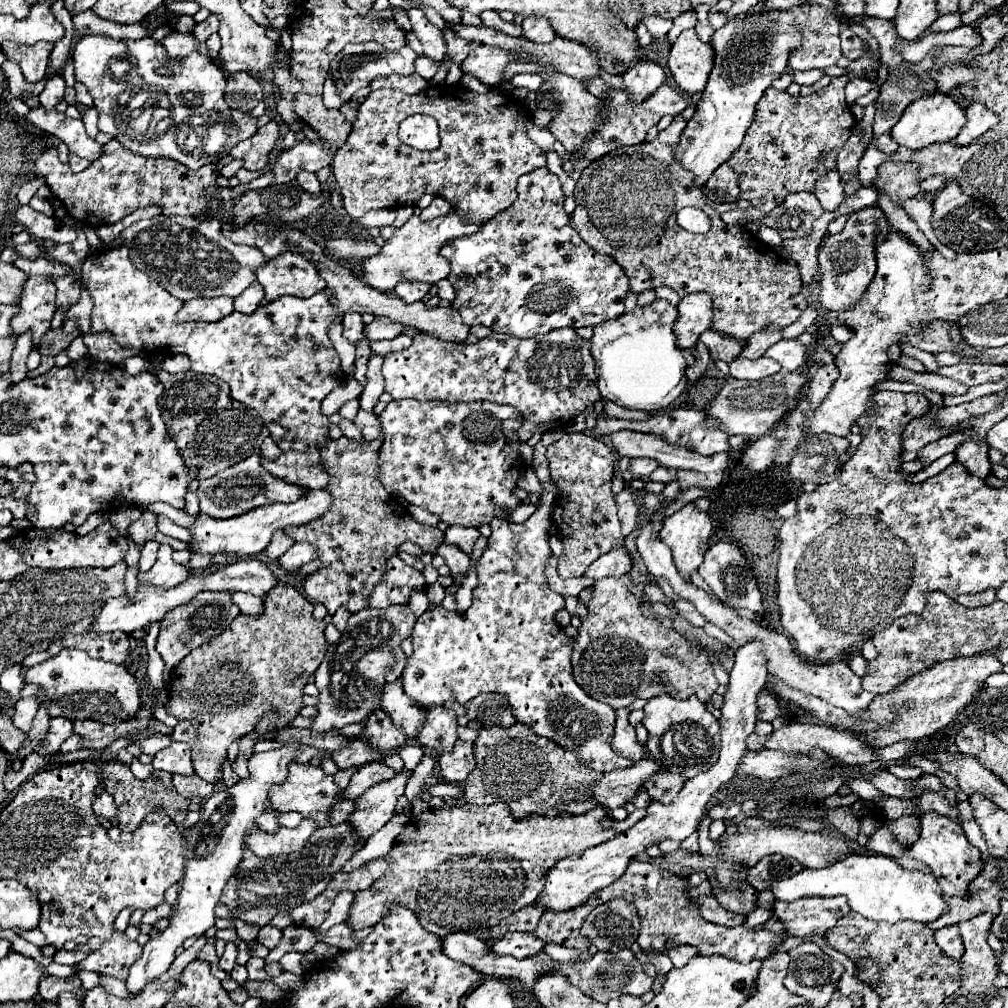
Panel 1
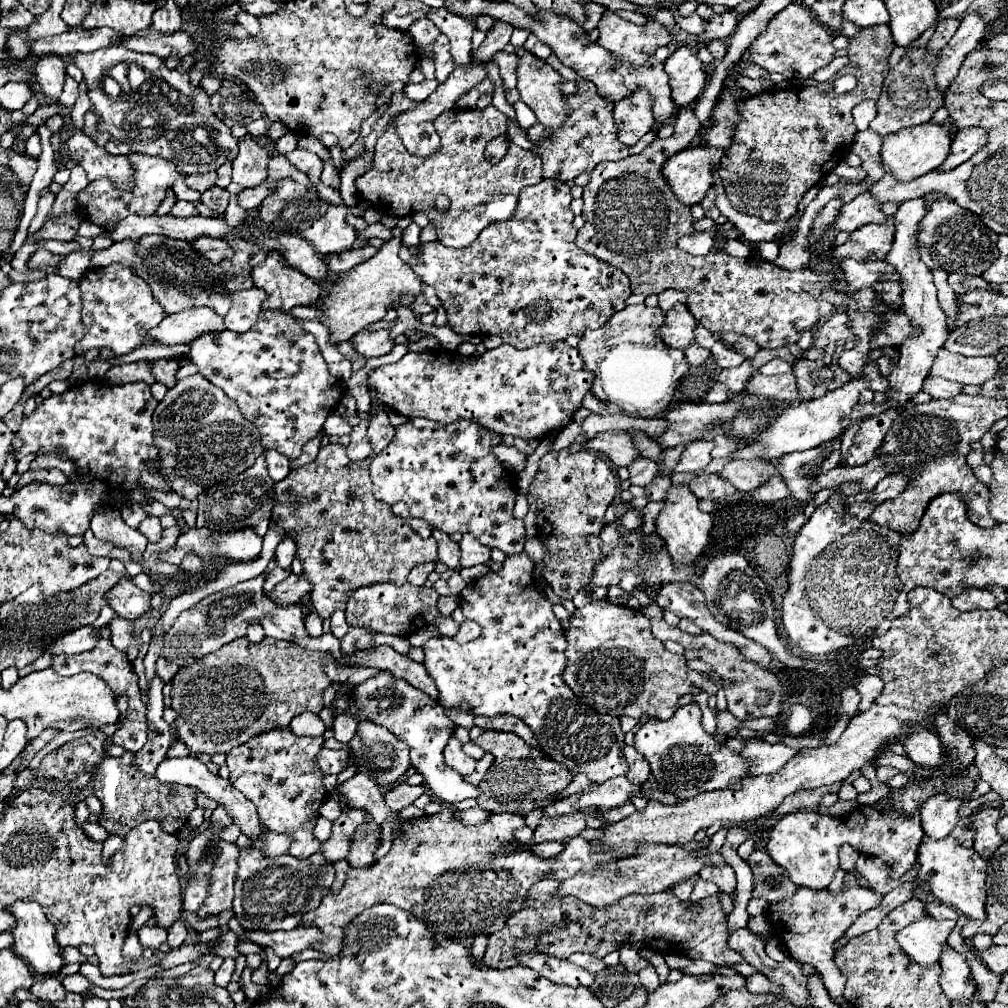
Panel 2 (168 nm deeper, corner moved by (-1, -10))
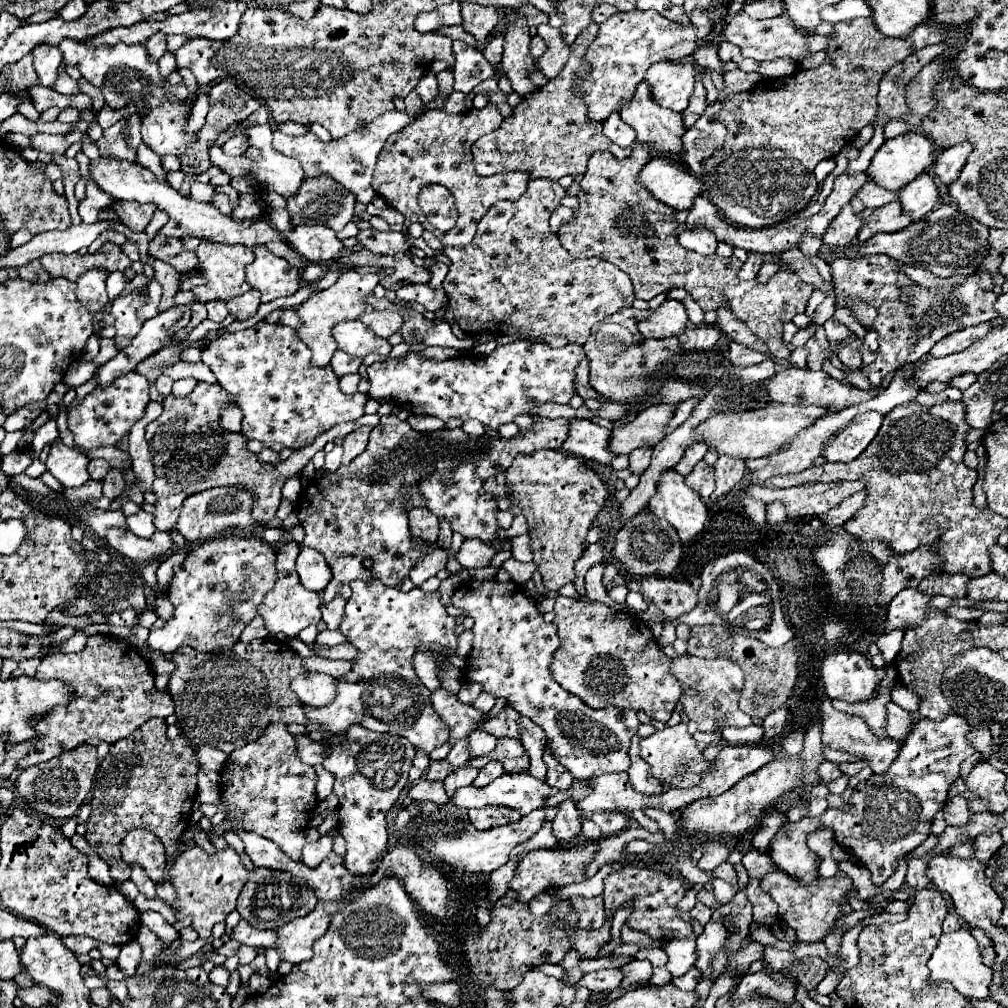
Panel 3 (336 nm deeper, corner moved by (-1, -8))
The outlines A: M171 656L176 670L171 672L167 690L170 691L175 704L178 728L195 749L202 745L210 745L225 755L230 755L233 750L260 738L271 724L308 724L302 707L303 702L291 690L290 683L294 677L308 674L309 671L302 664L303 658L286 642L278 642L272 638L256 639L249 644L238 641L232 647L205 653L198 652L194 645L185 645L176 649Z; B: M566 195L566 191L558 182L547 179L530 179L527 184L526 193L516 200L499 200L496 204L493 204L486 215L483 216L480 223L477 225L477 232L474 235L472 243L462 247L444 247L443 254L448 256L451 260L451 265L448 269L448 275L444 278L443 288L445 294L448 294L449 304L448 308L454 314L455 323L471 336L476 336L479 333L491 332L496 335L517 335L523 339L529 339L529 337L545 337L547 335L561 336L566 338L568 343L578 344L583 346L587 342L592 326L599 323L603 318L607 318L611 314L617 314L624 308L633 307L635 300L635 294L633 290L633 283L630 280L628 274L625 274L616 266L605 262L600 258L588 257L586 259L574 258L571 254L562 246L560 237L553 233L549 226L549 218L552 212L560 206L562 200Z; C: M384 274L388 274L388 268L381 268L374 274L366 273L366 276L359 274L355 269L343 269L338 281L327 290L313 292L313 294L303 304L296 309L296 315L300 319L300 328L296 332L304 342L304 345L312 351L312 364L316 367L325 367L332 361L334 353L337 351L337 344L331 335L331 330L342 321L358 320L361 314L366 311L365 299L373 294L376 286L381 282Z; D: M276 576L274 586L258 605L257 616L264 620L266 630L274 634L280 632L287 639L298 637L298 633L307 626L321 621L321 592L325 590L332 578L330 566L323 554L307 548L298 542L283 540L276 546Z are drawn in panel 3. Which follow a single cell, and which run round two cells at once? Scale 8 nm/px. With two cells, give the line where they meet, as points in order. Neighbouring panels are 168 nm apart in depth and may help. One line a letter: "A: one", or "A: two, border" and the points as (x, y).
A: one
B: one
C: one
D: two, border (301, 545), (294, 565), (299, 582), (307, 589), (320, 593)

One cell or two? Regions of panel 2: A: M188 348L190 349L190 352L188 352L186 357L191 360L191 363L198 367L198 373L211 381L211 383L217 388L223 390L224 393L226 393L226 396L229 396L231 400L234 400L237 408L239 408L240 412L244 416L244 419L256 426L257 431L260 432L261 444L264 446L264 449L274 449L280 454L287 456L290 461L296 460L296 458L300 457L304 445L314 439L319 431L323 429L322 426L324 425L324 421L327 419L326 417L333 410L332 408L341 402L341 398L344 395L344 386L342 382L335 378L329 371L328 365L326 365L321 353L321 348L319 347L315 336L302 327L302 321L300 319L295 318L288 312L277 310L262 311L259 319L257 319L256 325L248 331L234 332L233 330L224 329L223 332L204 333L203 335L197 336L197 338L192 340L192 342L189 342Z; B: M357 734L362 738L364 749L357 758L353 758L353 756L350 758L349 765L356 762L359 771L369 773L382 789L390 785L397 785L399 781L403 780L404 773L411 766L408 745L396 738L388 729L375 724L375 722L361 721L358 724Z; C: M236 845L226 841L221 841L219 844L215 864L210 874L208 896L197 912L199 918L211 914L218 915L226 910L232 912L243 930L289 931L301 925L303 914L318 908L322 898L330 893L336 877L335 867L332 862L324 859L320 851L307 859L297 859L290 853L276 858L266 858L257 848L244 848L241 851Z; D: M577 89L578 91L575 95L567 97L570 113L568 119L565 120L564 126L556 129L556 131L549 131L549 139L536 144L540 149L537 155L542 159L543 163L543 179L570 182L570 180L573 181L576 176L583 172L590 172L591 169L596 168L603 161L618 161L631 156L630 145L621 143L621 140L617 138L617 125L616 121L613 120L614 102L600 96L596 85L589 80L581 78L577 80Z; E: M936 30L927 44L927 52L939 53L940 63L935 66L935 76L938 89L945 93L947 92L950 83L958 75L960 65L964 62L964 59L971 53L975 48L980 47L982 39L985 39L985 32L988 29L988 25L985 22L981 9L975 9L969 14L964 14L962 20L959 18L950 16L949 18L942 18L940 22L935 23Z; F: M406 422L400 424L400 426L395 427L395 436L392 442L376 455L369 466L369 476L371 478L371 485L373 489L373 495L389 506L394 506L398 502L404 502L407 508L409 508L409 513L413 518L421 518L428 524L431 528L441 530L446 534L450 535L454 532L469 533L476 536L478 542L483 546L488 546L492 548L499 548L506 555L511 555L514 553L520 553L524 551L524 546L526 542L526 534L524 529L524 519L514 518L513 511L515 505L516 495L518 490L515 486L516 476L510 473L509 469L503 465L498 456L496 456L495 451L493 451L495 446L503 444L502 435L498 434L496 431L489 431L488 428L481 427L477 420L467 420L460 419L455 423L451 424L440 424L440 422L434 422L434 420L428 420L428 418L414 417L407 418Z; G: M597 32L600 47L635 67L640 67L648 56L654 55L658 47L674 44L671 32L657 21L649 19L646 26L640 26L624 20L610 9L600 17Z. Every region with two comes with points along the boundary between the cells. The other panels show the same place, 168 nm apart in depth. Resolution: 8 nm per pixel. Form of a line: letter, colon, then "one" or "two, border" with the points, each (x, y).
A: one
B: one
C: two, border (240, 850), (236, 860), (237, 871), (232, 886), (234, 894), (230, 908), (231, 911)
D: one
E: two, border (960, 21), (951, 37), (939, 53)
F: one
G: one

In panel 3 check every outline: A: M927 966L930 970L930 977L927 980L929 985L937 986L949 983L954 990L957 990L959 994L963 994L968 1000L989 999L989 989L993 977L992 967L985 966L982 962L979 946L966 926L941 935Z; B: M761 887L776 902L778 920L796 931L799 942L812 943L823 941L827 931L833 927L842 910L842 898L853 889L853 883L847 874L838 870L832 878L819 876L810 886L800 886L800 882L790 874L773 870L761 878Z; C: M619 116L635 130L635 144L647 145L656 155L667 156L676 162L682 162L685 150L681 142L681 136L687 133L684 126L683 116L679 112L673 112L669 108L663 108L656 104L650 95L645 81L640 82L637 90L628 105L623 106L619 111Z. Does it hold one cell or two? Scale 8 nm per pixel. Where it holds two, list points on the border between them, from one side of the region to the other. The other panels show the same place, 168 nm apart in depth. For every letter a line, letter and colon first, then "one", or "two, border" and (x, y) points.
A: one
B: one
C: one

